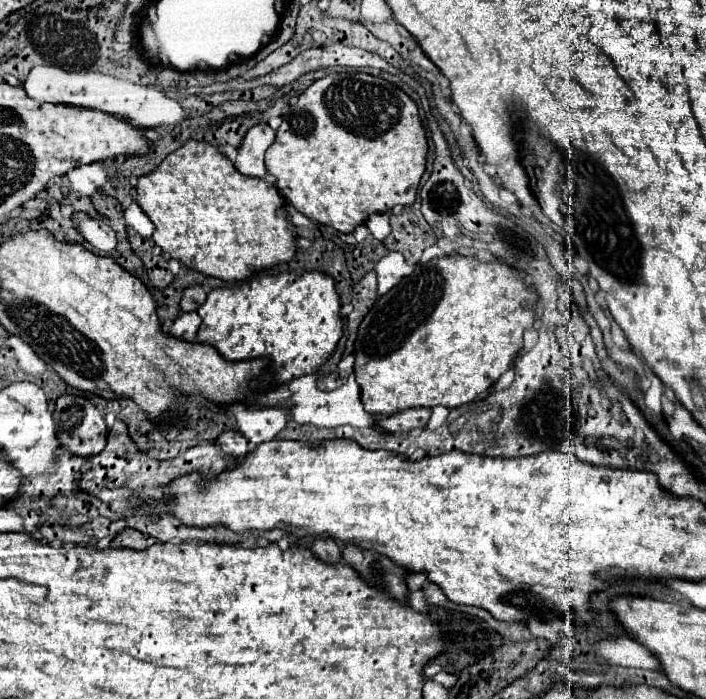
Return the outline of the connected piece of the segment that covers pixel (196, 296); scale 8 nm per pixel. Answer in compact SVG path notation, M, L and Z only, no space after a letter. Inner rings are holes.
M192 285L182 293L182 301L180 301L180 309L182 311L196 311L202 301L206 301L206 291L200 285Z

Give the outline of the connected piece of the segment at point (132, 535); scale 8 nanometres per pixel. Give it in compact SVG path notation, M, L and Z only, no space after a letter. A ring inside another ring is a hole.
M124 529L120 535L116 535L110 543L110 547L128 547L128 549L146 549L146 537L136 529Z

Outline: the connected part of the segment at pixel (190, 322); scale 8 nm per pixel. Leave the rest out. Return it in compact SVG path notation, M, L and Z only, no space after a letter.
M180 313L170 327L170 335L186 341L196 341L196 333L202 319L198 313Z

